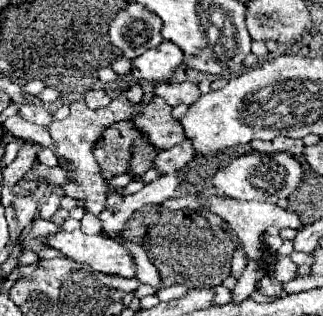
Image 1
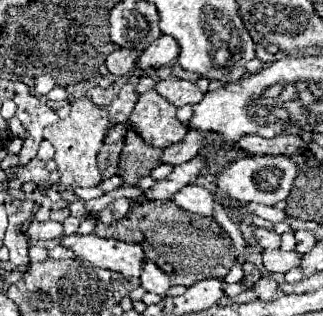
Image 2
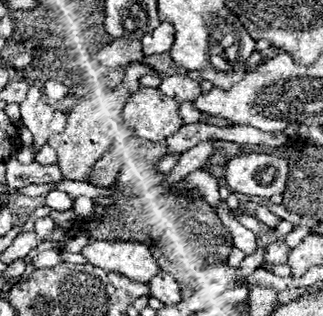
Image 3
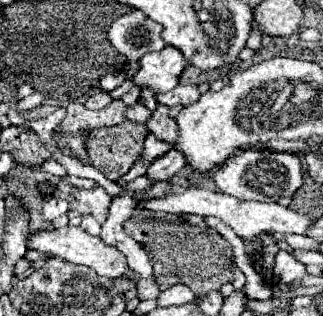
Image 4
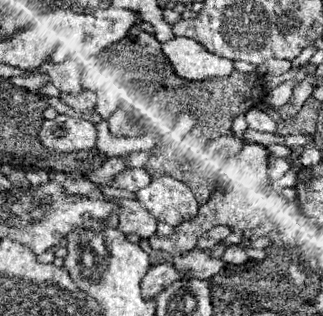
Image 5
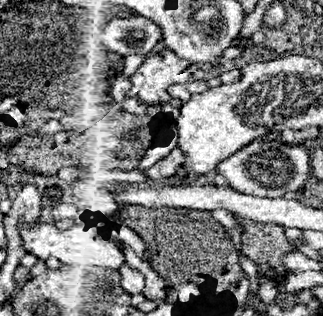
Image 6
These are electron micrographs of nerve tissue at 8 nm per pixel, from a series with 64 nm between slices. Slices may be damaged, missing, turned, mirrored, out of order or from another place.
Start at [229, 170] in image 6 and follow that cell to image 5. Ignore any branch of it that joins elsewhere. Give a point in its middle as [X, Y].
[60, 132]

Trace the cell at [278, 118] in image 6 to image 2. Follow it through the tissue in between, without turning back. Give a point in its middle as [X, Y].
[297, 95]

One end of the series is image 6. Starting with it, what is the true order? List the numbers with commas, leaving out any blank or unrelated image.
6, 4, 1, 2, 3, 5

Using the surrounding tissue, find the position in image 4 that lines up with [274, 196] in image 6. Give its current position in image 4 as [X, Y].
[267, 203]

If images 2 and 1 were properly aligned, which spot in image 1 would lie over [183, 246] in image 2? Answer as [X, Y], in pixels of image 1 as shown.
[183, 246]

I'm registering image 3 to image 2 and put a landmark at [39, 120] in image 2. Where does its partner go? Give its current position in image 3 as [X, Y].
[43, 125]

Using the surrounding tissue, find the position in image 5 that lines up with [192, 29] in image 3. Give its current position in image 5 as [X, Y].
[125, 283]

